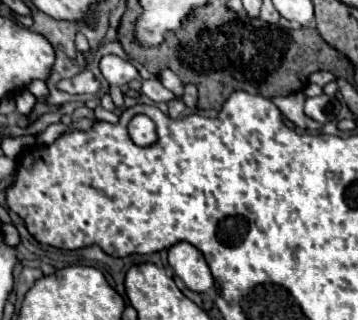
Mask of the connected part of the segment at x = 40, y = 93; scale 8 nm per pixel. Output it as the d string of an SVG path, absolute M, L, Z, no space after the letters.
M33 80L31 84L27 84L25 86L37 100L41 100L41 102L45 102L47 100L47 86L45 86L45 82L43 80Z

